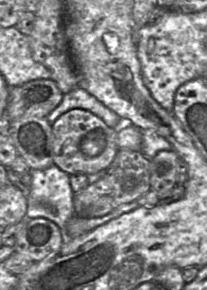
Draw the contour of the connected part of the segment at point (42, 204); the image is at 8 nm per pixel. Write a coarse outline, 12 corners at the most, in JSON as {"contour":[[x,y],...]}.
{"contour":[[56,165],[30,170],[26,218],[62,231],[75,216],[69,174]]}

